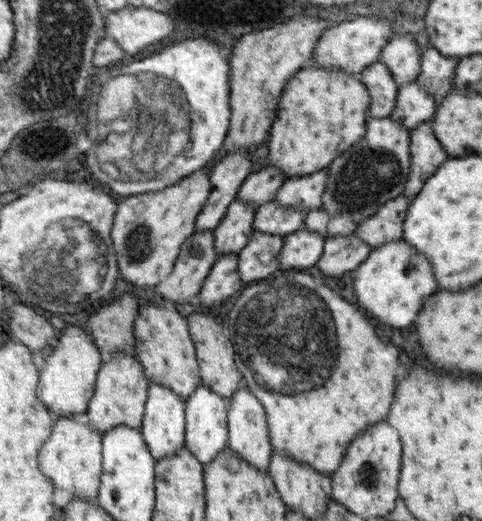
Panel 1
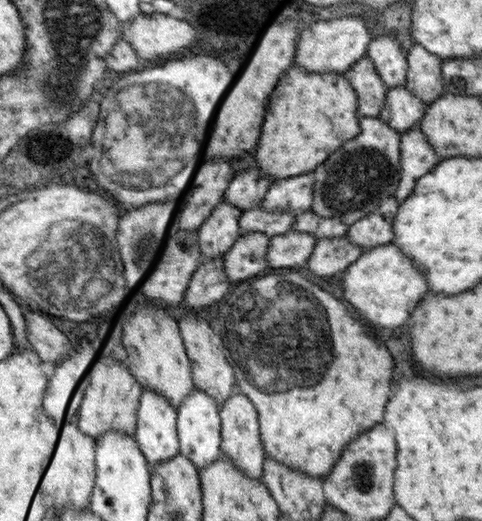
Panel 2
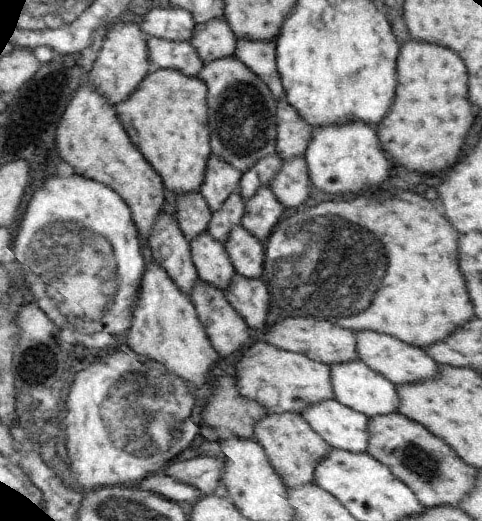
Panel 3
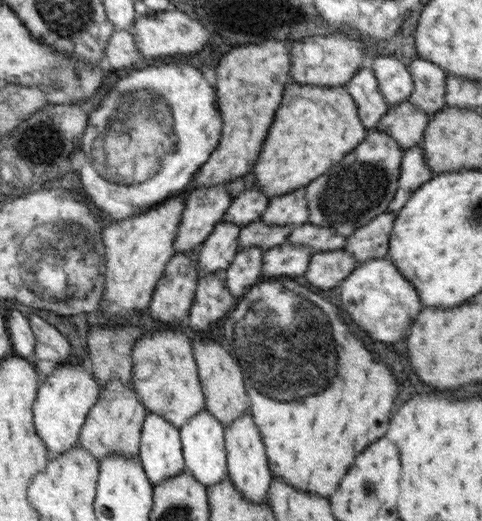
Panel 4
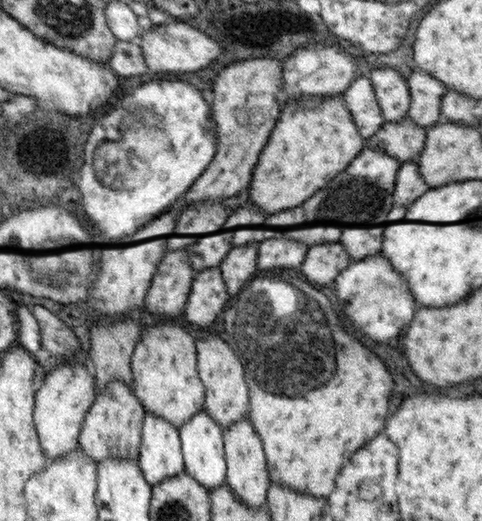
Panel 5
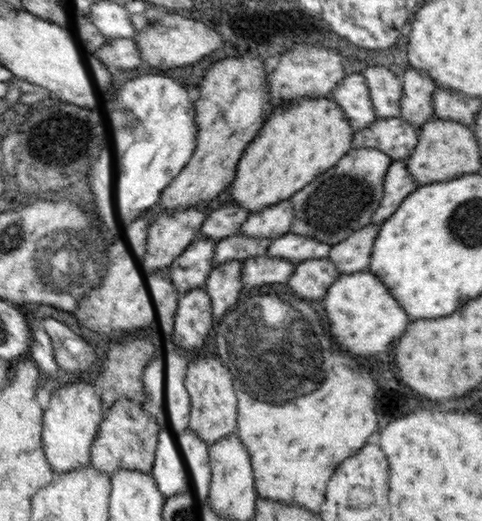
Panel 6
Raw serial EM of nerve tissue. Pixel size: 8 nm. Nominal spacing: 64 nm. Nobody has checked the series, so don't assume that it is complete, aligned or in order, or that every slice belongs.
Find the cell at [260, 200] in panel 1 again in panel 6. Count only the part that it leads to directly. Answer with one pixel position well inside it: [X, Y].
[228, 217]

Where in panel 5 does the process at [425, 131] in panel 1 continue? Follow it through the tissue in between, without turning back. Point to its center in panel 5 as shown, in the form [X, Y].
[408, 187]

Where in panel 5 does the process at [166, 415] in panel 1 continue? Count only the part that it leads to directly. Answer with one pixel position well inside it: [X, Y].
[164, 457]

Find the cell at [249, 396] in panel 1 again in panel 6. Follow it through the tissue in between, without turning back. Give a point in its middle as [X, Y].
[233, 493]

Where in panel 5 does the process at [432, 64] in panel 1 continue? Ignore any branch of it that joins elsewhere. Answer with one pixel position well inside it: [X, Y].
[426, 94]

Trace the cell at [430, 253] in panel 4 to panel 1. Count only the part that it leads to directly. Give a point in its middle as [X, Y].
[475, 216]

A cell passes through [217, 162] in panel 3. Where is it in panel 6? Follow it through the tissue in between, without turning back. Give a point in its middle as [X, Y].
[275, 222]

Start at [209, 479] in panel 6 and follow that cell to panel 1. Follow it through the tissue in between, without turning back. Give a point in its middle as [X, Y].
[209, 415]

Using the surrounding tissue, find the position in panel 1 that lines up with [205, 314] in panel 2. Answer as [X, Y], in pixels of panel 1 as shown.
[214, 319]

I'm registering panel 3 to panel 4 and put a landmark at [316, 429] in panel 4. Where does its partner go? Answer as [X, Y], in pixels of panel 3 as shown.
[417, 290]

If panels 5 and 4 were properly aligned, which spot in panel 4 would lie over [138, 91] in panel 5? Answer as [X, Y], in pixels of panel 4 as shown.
[137, 80]

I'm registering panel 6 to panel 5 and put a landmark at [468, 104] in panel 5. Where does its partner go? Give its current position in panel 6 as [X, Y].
[465, 96]

